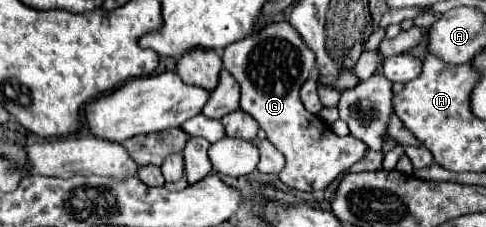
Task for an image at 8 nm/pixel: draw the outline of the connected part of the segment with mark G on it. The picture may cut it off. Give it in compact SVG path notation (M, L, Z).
M288 21L268 25L266 29L262 29L262 33L258 33L258 37L234 41L224 49L224 69L240 83L240 109L250 113L258 121L258 125L266 131L268 141L274 143L276 149L282 151L282 155L286 157L286 167L278 177L282 179L284 185L308 193L326 189L340 173L348 171L356 161L360 161L364 151L368 149L366 145L362 145L362 141L358 141L352 135L338 137L330 127L326 127L326 123L318 115L306 111L300 99L300 87L310 77L312 67L314 67L314 53L306 49L302 37L298 37L298 31L290 27Z

